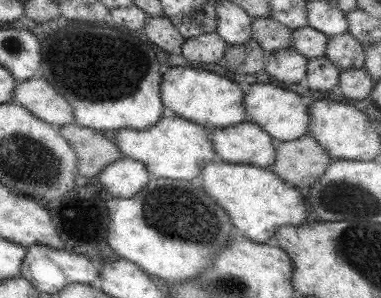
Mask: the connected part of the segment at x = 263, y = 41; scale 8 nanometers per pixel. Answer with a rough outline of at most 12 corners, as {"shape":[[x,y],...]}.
{"shape":[[253,17],[252,36],[264,52],[291,48],[291,29]]}

